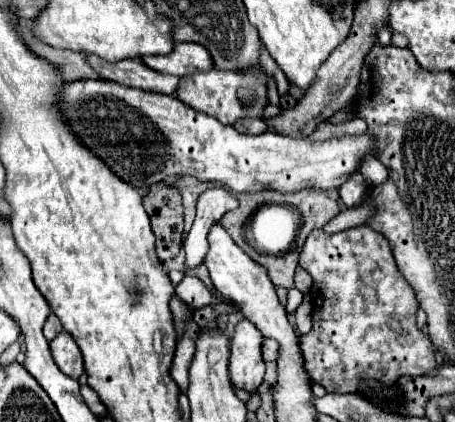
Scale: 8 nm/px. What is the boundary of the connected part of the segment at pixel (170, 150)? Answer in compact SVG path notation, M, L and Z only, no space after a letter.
M80 79L74 83L66 83L62 91L62 111L82 143L90 147L90 151L96 153L118 177L134 187L154 185L174 175L192 175L200 181L218 181L234 193L252 193L266 189L280 193L296 193L302 189L328 191L346 183L346 179L360 169L364 157L374 155L374 137L370 133L342 135L326 141L312 141L310 137L290 137L278 131L246 135L236 131L232 125L222 125L218 119L198 113L196 109L178 101L176 95L132 89L104 79Z

